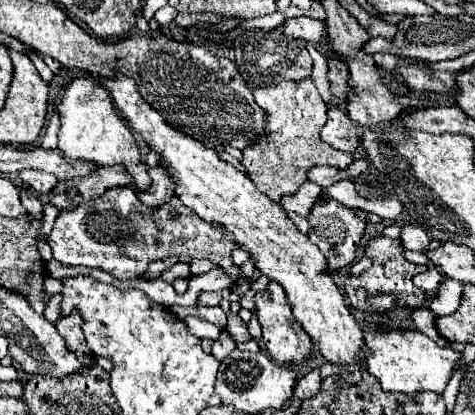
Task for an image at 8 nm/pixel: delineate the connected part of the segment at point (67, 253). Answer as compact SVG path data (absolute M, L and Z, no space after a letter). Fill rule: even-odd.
M130 186L110 188L98 200L92 200L88 208L80 204L78 208L70 208L70 212L60 212L48 244L54 260L66 266L100 268L120 280L140 278L152 260L168 256L206 258L222 266L232 278L240 276L240 266L232 262L232 252L238 244L234 244L234 236L226 228L206 224L206 220L186 208L176 196L162 208L146 208Z

